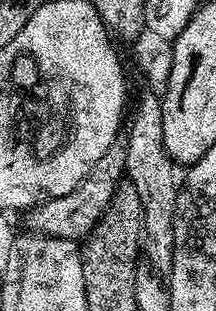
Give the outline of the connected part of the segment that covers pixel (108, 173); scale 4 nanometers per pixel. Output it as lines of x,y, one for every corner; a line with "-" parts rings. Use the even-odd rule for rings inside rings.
122,128
115,134
115,139
110,147
103,152
103,157
91,168
88,176
81,181
79,186
72,189
67,196
50,198
40,205
32,207
26,213
28,231
39,233
45,237
71,239
79,242
92,233
97,222
105,214
105,210
113,199
117,187
126,175
127,149
129,147
129,131

